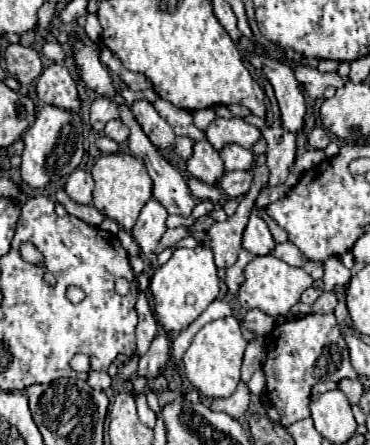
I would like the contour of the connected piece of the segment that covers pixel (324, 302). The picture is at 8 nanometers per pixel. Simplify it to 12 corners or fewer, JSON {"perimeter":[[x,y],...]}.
{"perimeter":[[321,293],[313,303],[313,313],[331,313],[341,293]]}

